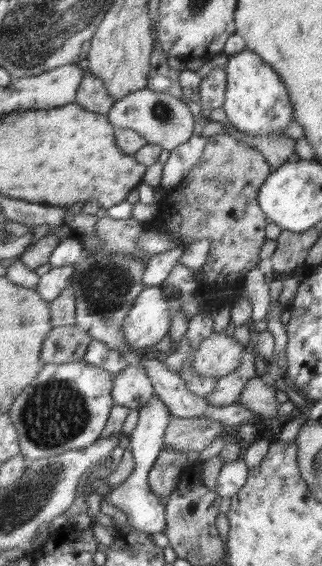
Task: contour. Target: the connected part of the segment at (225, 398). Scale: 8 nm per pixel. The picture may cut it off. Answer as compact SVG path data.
M246 347L238 368L228 376L219 378L214 390L208 396L204 396L208 404L230 406L230 404L235 403L236 398L243 392L248 381L259 376L256 372L256 364L254 364L256 353L252 348Z

